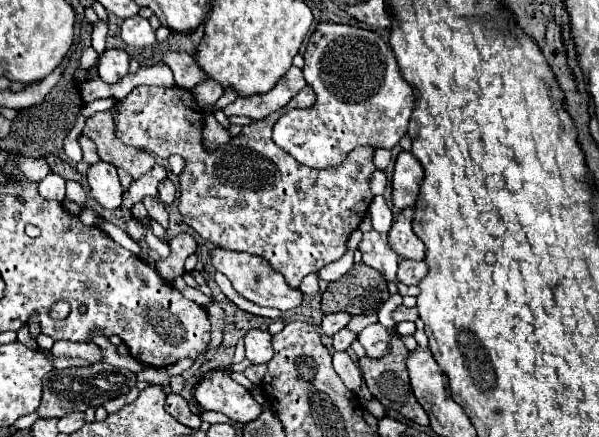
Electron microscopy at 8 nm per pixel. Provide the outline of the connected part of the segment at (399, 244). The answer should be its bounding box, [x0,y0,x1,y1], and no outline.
[389,208,425,260]

